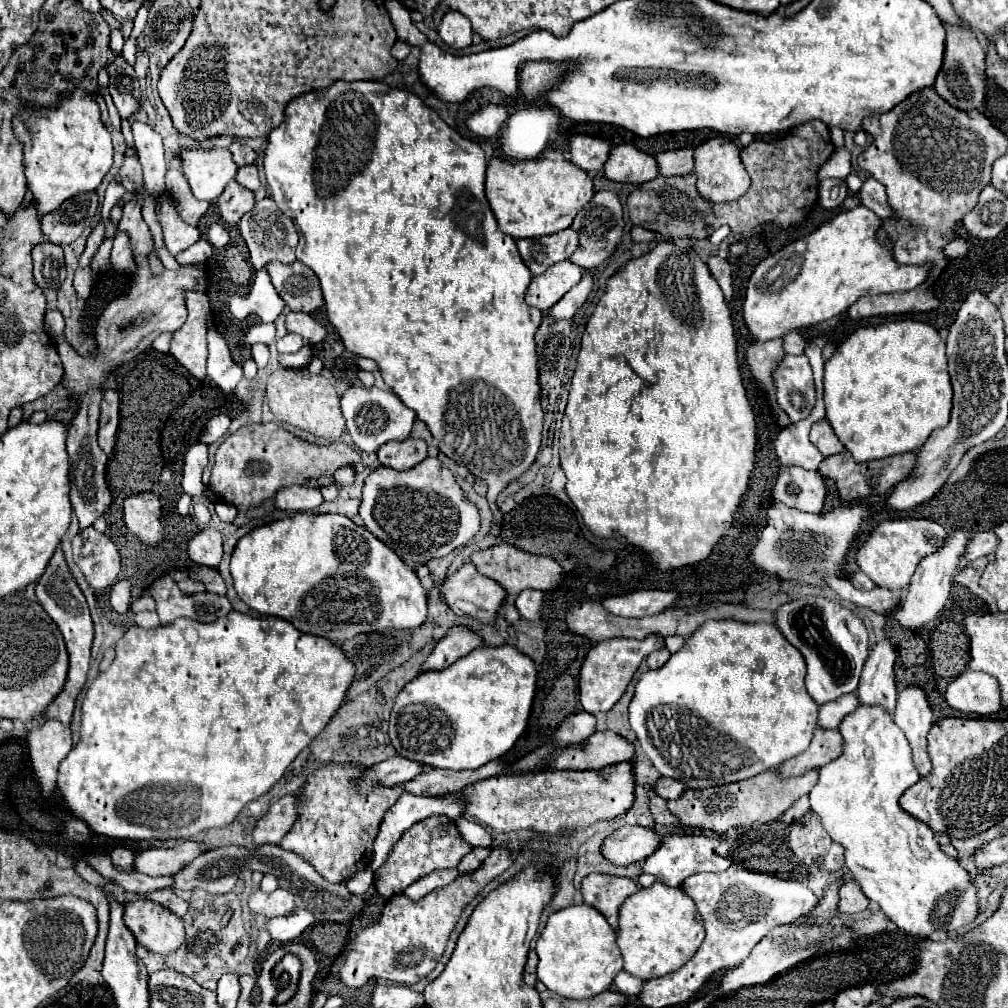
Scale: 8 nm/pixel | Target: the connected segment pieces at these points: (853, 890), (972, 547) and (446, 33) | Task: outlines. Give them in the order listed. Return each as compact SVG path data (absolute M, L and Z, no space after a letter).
M846 880L840 886L840 902L838 902L838 910L844 914L854 914L854 912L862 912L868 908L868 898L864 896L864 892L860 890L860 886L854 880Z
M992 530L988 532L974 532L970 538L970 544L966 548L966 564L970 564L972 560L980 558L980 556L988 556L996 552L996 534Z
M450 10L442 18L438 34L440 34L440 38L448 46L452 46L456 50L464 50L464 48L468 48L472 44L472 26L470 26L470 20L464 14L454 12L454 10Z

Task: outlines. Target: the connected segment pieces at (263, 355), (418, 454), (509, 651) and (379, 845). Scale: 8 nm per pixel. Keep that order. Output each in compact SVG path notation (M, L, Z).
M257 343L251 346L252 358L256 362L258 368L266 368L270 352L266 345Z
M408 438L404 442L386 442L378 450L378 460L394 470L410 470L428 456L428 446L424 440Z
M510 644L496 648L480 646L440 672L422 672L402 688L390 714L390 740L400 756L416 756L420 764L450 770L480 768L504 756L526 730L536 698L536 682L538 670L534 660L518 648Z
M404 792L404 796L400 796L400 800L392 804L392 808L388 808L380 824L380 832L374 840L374 856L370 862L372 870L378 870L378 866L384 864L398 836L402 836L412 824L434 814L446 814L452 820L458 820L462 816L462 808L460 808L460 802L452 798L438 800L430 796L416 796L412 792Z

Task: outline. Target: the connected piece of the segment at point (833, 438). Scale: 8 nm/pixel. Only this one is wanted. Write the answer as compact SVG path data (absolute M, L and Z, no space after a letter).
M822 418L818 422L812 424L810 430L810 442L824 454L824 456L832 456L832 454L840 454L844 452L844 444L840 444L838 436L832 432L832 426L828 426L828 420Z

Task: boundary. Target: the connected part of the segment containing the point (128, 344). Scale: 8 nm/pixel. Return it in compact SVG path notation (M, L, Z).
M134 188L134 198L126 202L126 212L122 220L118 222L118 230L124 230L130 234L130 242L134 248L134 256L138 262L134 282L130 292L124 298L118 298L110 302L96 324L96 342L98 350L86 358L78 356L76 352L70 352L70 344L64 340L64 318L59 310L46 312L46 322L50 324L50 332L56 336L56 350L64 364L64 386L72 392L72 400L80 400L78 416L70 422L70 432L66 440L68 456L70 456L70 502L72 508L80 520L80 528L92 526L112 504L112 490L108 488L106 480L106 462L108 456L98 446L98 416L100 416L100 384L108 376L110 370L114 370L120 362L130 362L138 354L142 354L146 348L150 348L152 340L160 336L166 330L178 330L186 320L186 304L184 304L184 292L186 290L204 290L204 282L208 282L205 272L192 266L184 266L180 272L166 270L162 276L154 276L148 268L146 254L152 250L152 236L150 230L142 218L142 194L138 194L140 188Z

